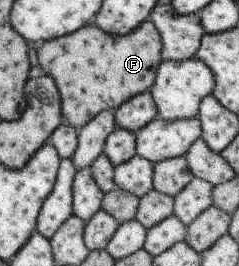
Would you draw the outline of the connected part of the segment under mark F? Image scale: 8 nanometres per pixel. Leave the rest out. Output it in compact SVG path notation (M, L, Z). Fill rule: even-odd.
M149 20L142 21L130 34L118 36L100 32L100 28L91 22L90 26L81 26L70 34L44 42L38 50L38 64L54 80L60 92L62 120L79 130L100 111L115 110L133 96L148 91L161 61L160 51L159 32Z

